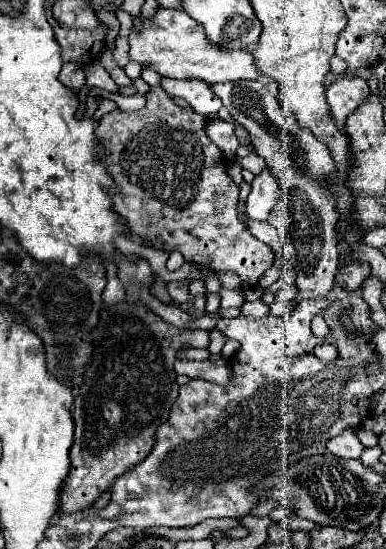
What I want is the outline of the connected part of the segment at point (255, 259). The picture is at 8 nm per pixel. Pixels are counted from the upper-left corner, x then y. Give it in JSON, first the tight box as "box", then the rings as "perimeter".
{"box":[96,87,274,287],"perimeter":[[[150,87],[146,93],[146,105],[136,113],[126,113],[114,109],[106,113],[98,127],[96,137],[102,143],[102,161],[106,163],[108,175],[112,175],[116,189],[112,191],[112,205],[116,213],[128,219],[132,229],[132,239],[138,237],[150,239],[156,249],[180,251],[188,263],[196,263],[204,269],[226,273],[236,273],[246,287],[256,287],[266,269],[270,269],[274,261],[272,249],[258,241],[248,227],[238,219],[236,203],[238,203],[238,187],[226,175],[226,163],[216,147],[206,135],[208,119],[190,109],[178,107],[162,87]]]}

